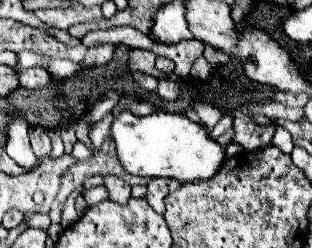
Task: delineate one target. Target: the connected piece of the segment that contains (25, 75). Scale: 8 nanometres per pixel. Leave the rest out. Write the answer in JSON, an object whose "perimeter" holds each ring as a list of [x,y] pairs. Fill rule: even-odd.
{"perimeter":[[[33,67],[25,70],[19,70],[19,82],[26,89],[42,88],[45,84],[51,82],[51,78],[47,76],[47,72],[43,72],[43,68]]]}

